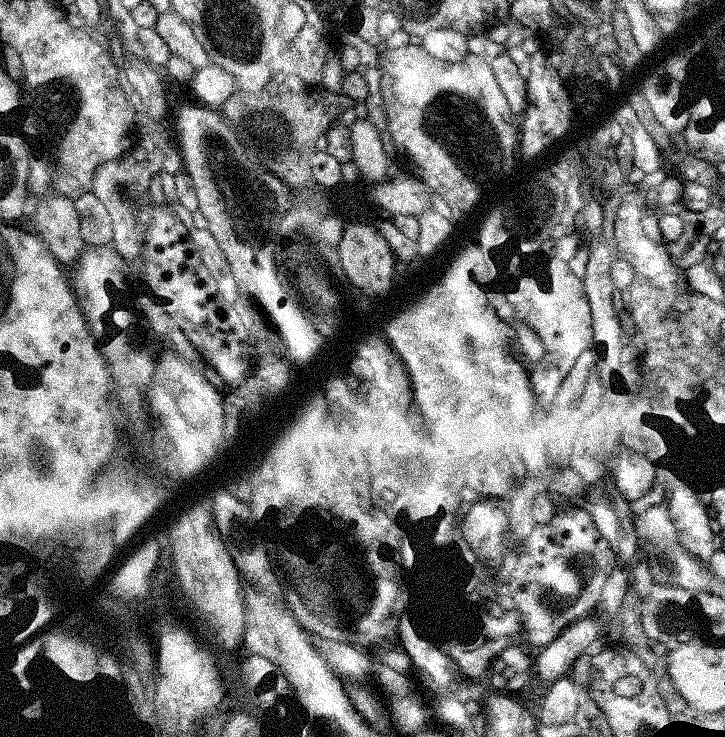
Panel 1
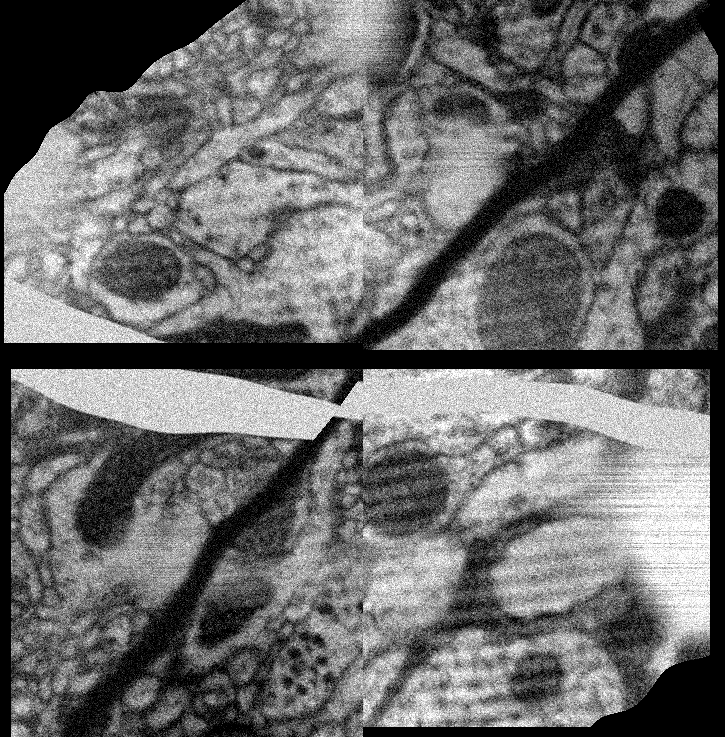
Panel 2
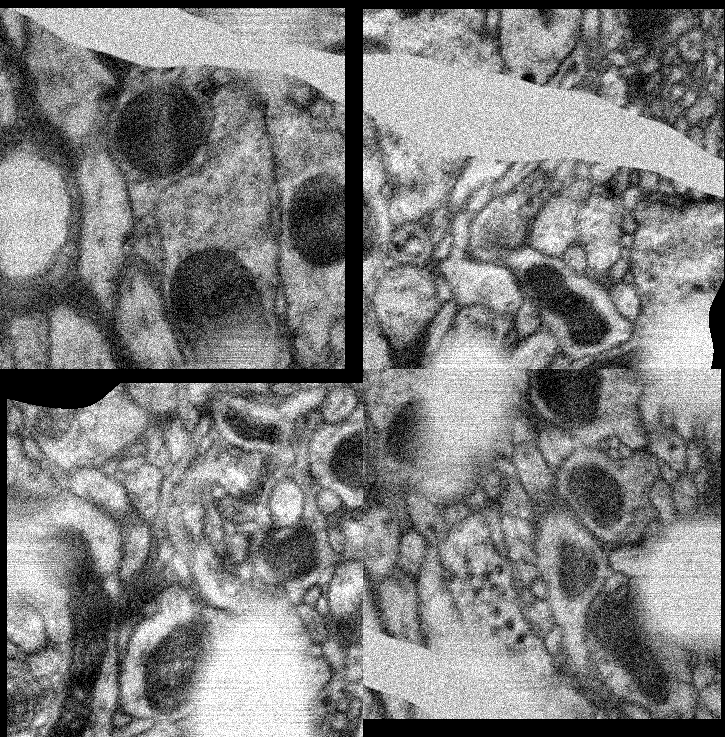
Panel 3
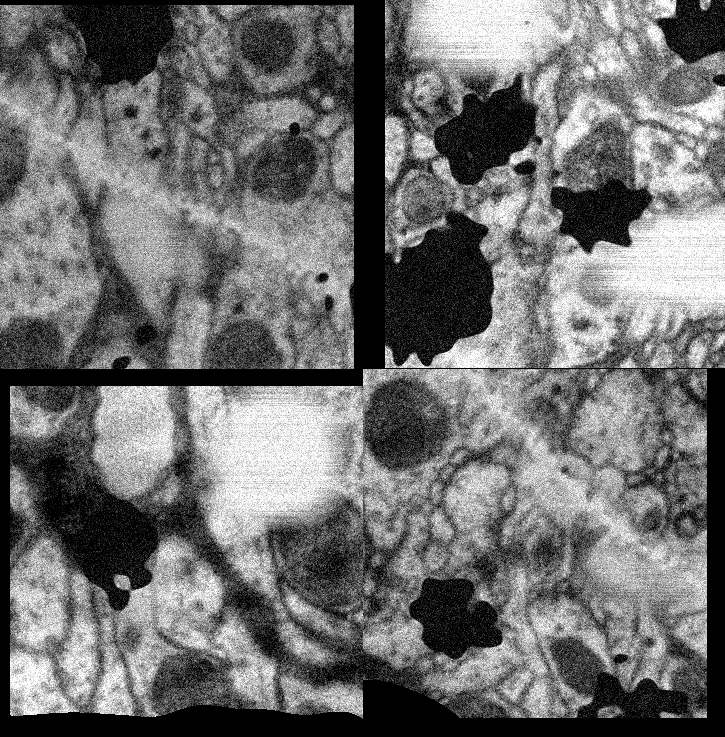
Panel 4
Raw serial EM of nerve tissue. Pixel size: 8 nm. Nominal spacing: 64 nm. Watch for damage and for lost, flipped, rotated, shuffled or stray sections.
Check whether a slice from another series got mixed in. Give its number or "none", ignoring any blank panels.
none

